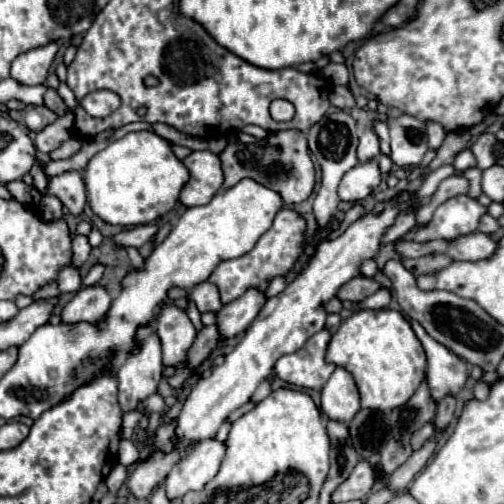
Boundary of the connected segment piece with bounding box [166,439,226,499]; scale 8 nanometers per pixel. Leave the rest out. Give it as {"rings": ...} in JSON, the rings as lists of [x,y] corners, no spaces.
{"rings":[[[216,439],[198,441],[198,445],[190,445],[190,453],[174,465],[166,479],[166,495],[168,499],[182,497],[186,491],[198,491],[218,473],[220,461],[226,453],[226,443]]]}

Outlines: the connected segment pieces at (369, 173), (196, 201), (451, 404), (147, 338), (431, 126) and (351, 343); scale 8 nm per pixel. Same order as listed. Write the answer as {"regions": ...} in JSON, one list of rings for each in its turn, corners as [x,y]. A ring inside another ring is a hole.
{"regions":[[[[376,159],[358,163],[354,169],[350,169],[350,173],[346,173],[346,177],[342,177],[338,195],[342,201],[356,203],[368,197],[380,185],[380,181],[382,181],[382,175]]],[[[192,151],[182,163],[186,165],[190,179],[180,191],[180,201],[186,207],[206,205],[224,181],[218,155],[212,151]]],[[[446,395],[440,403],[438,403],[438,413],[436,413],[436,421],[434,425],[438,429],[446,429],[450,425],[450,421],[454,419],[454,409],[456,407],[456,397],[454,395]]],[[[154,325],[136,329],[138,353],[128,353],[118,369],[118,401],[122,411],[136,409],[136,403],[156,393],[162,379],[162,349]]],[[[426,121],[426,135],[428,135],[430,149],[438,149],[446,137],[446,131],[436,121]]],[[[364,309],[344,319],[332,333],[326,361],[352,373],[360,391],[362,407],[384,413],[402,407],[426,377],[424,349],[408,319],[394,309]]]]}

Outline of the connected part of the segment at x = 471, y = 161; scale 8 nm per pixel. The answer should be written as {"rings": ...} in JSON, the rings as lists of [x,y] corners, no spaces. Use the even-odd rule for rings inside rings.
{"rings":[[[464,149],[464,151],[460,151],[460,153],[456,155],[454,167],[458,169],[458,173],[462,173],[462,171],[466,171],[466,169],[472,169],[472,167],[476,167],[476,157],[472,155],[470,149]]]}

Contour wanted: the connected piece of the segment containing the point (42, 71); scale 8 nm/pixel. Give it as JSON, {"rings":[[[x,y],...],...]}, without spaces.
{"rings":[[[52,41],[52,43],[42,45],[38,49],[30,49],[26,53],[20,53],[12,61],[12,69],[10,69],[12,79],[16,79],[18,83],[24,83],[24,85],[44,83],[56,51],[58,51],[58,43]]]}

